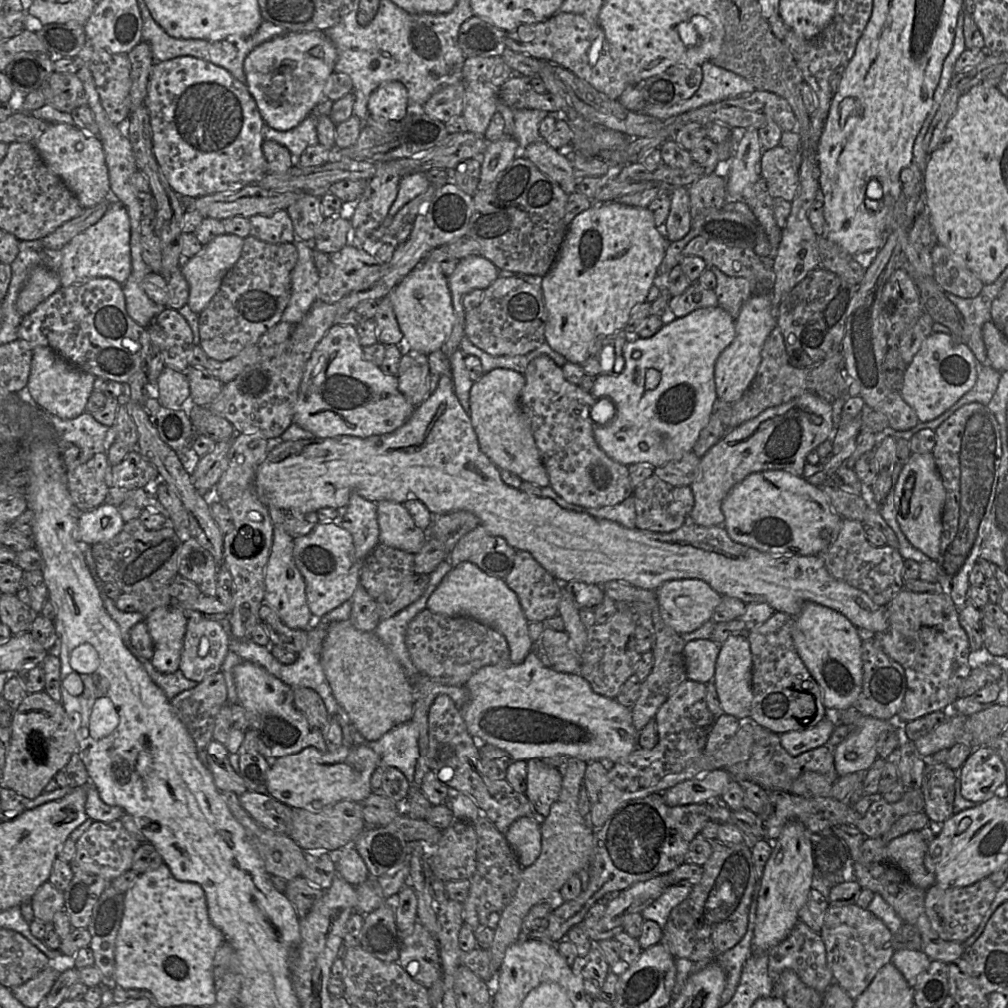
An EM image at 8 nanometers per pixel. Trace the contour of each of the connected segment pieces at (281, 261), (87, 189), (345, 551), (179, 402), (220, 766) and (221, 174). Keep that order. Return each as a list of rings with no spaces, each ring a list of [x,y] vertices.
[[[253,236],[244,239],[238,261],[199,314],[199,345],[208,358],[226,361],[236,356],[281,321],[290,299],[292,271],[297,259],[294,243],[272,244]]]
[[[52,123],[34,145],[47,167],[62,179],[83,208],[95,206],[111,196],[105,153],[98,136],[90,135],[74,124]]]
[[[318,522],[309,534],[295,538],[293,557],[305,581],[307,604],[314,617],[322,618],[350,600],[360,584],[363,560],[355,555],[352,535],[337,522]]]
[[[165,366],[157,380],[157,398],[161,406],[185,408],[190,403],[186,374]]]
[[[211,740],[205,749],[210,771],[218,790],[228,790],[240,796],[247,791],[243,778],[236,773],[229,762],[229,753],[225,746],[216,740]]]
[[[181,56],[166,61],[155,62],[150,74],[144,104],[150,116],[155,158],[171,188],[181,198],[193,200],[206,195],[237,191],[246,185],[257,184],[267,174],[267,161],[262,148],[264,141],[262,127],[265,122],[247,85],[234,78],[226,69],[192,56]]]

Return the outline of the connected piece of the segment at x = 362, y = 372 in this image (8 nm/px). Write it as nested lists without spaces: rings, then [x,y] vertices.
[[[333,325],[324,335],[321,341],[316,345],[310,359],[306,363],[303,377],[300,383],[298,398],[294,407],[293,422],[304,430],[311,432],[315,438],[330,438],[339,435],[350,435],[360,438],[366,438],[373,435],[382,435],[393,432],[401,427],[412,415],[415,406],[412,405],[398,389],[398,378],[395,375],[385,374],[379,366],[365,360],[363,347],[360,344],[357,329],[353,325]]]

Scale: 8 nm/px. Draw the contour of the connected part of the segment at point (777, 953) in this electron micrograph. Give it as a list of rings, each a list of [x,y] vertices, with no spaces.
[[[798,920],[789,935],[769,952],[768,973],[775,982],[785,969],[793,970],[808,987],[823,994],[833,982],[832,973],[827,965],[826,948],[820,936],[811,930],[803,921]]]

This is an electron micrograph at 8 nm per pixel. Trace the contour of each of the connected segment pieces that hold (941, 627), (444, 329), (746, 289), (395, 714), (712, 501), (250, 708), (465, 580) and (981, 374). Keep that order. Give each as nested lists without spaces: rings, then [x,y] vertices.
[[[902,589],[886,606],[888,627],[877,632],[874,638],[883,651],[899,663],[906,675],[907,690],[897,720],[902,724],[930,713],[950,710],[958,699],[958,689],[970,674],[968,656],[970,647],[967,635],[959,623],[959,609],[943,593],[914,593]]]
[[[423,260],[389,293],[395,316],[404,335],[405,350],[429,355],[443,348],[455,321],[448,277],[437,262]]]
[[[709,266],[709,270],[716,277],[714,292],[718,305],[736,320],[741,308],[752,296],[750,281],[742,277],[729,277],[714,266]]]
[[[332,622],[327,630],[321,663],[334,698],[346,719],[368,741],[411,720],[413,690],[403,667],[375,632],[356,629],[351,622]]]
[[[807,392],[728,429],[724,437],[700,458],[697,476],[690,485],[694,506],[688,521],[704,527],[722,525],[725,521],[721,510],[724,498],[751,473],[778,469],[802,476],[807,454],[828,439],[832,428],[832,404],[814,392]]]
[[[242,661],[233,668],[238,704],[245,710],[249,729],[257,732],[258,753],[268,760],[299,753],[306,747],[326,751],[320,729],[312,727],[294,706],[293,690],[265,668],[250,661]]]
[[[464,561],[451,569],[429,597],[426,608],[448,617],[469,617],[494,628],[506,638],[512,664],[521,664],[534,647],[528,634],[529,621],[516,593],[504,579],[486,574],[471,562]]]
[[[977,361],[976,384],[952,406],[952,411],[975,402],[988,405],[997,390],[1000,378],[1000,372],[989,364],[981,364]]]

